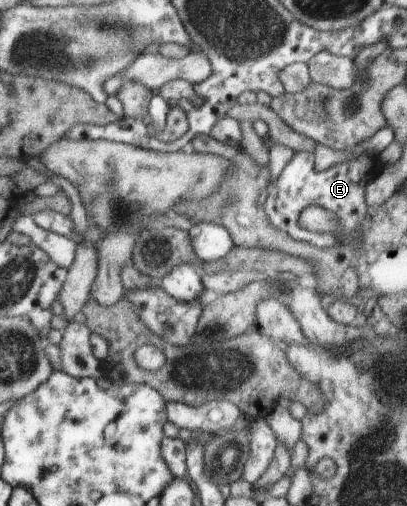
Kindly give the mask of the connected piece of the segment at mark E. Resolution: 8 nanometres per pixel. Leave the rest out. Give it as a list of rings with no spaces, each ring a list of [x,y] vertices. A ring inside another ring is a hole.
[[[295,152],[293,159],[286,165],[277,180],[268,183],[268,196],[264,205],[271,225],[282,233],[288,233],[294,240],[310,243],[320,248],[339,245],[351,232],[358,230],[366,219],[365,190],[367,184],[378,173],[383,163],[379,163],[379,154],[368,154],[331,167],[329,170],[315,173],[313,170],[314,154]],[[317,206],[332,212],[338,219],[337,234],[310,234],[308,229],[299,225],[302,210]],[[339,237],[339,239],[337,239]]]

